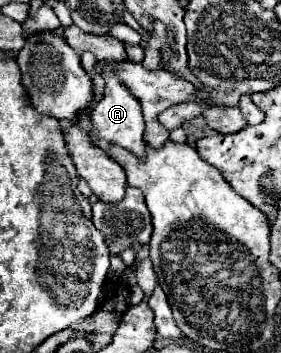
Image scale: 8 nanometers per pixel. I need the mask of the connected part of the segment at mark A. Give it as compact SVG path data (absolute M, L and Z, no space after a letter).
M108 66L102 76L106 80L106 94L104 94L104 98L96 104L96 108L90 114L92 128L96 130L96 136L98 136L100 146L114 146L116 144L116 146L122 146L122 148L130 150L138 158L144 158L146 144L142 140L142 134L144 134L144 118L142 118L140 102L126 90L124 84L118 82L116 74L112 72L112 66Z

